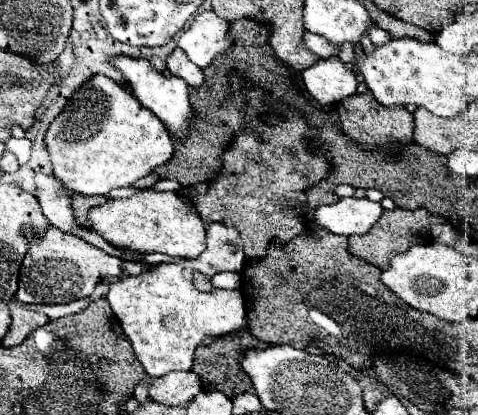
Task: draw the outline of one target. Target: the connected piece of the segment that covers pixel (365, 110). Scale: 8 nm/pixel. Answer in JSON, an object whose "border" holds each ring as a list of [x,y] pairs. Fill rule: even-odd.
{"border":[[[370,92],[364,94],[352,94],[346,100],[338,104],[338,114],[344,132],[348,132],[360,146],[382,146],[392,142],[412,142],[412,130],[414,130],[414,118],[412,114],[402,106],[386,108],[376,102],[376,98]]]}

